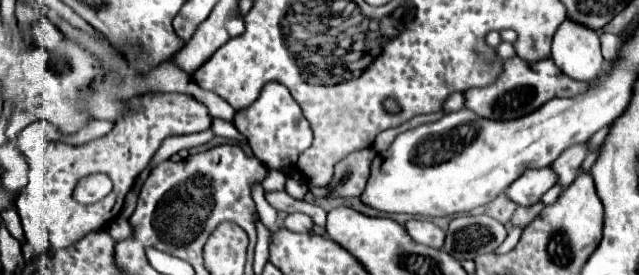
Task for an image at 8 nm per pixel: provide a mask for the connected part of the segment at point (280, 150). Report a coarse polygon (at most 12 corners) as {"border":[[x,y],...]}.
{"border":[[280,82],[236,110],[234,126],[268,168],[290,168],[312,144]]}

